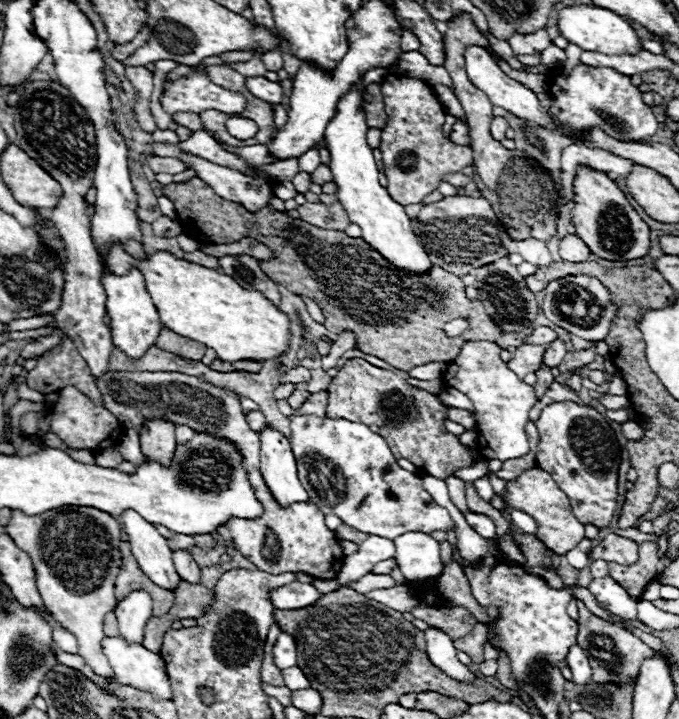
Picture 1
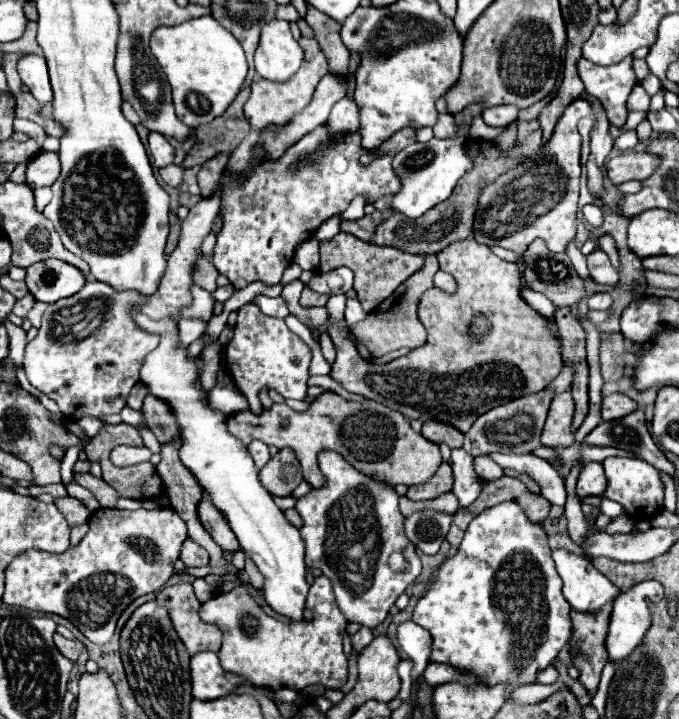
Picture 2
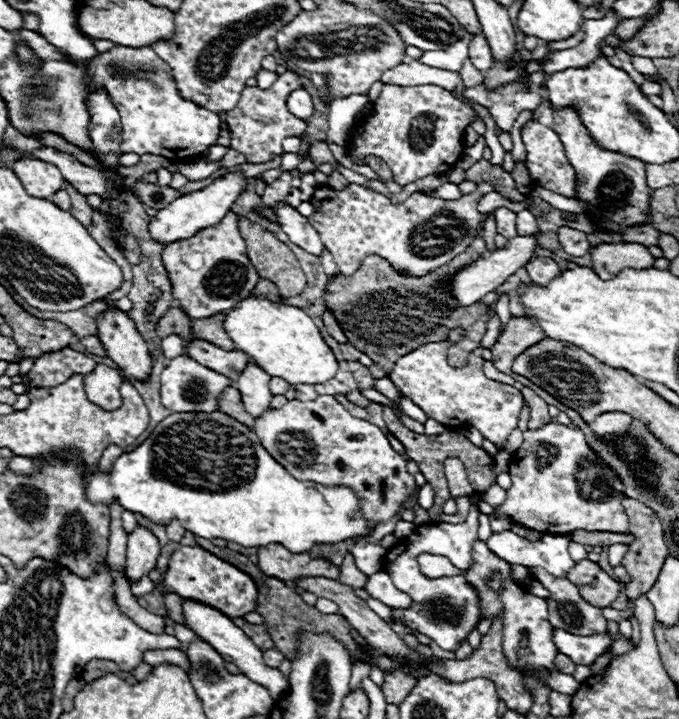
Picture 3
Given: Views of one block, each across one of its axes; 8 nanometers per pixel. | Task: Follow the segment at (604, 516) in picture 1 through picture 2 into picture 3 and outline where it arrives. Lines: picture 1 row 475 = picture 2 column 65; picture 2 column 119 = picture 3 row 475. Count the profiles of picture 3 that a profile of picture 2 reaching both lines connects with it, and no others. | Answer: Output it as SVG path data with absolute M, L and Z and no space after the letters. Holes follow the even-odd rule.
M550 422L542 428L526 430L522 448L516 454L512 454L508 474L512 478L512 486L508 490L506 502L496 508L496 514L508 516L524 528L546 534L568 534L574 530L624 534L628 530L628 516L622 506L624 482L612 472L608 464L602 462L602 458L586 442L584 432L574 424L564 426Z

